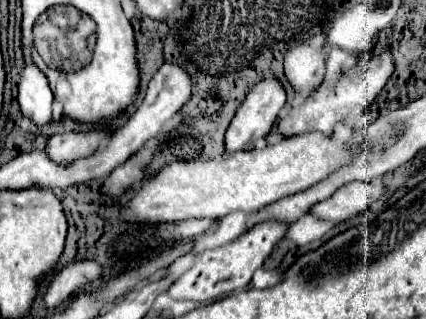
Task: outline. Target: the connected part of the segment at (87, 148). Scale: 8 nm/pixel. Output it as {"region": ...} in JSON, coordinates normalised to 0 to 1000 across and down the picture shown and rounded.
{"region":[[[160,414],[113,433],[108,483],[136,520],[169,520],[183,495],[207,495],[225,476],[244,414]]]}

